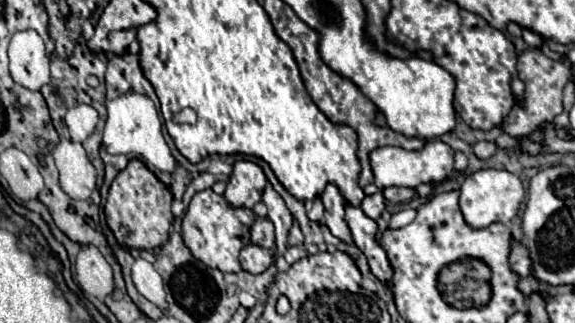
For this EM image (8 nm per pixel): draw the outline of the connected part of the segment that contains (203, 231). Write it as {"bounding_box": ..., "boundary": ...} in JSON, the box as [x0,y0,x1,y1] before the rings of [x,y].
{"bounding_box":[183,189,255,273],"boundary":[[[211,189],[199,191],[183,217],[183,243],[191,251],[191,255],[205,263],[211,269],[219,269],[223,273],[241,271],[239,251],[251,243],[249,225],[253,225],[255,213],[251,209],[231,209],[223,195],[217,195]]]}

